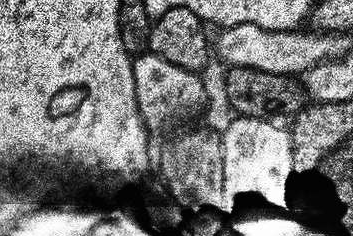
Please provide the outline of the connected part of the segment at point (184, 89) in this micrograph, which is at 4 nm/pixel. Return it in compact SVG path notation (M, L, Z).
M150 52L138 55L132 61L132 66L138 108L143 122L150 131L155 132L155 129L185 118L204 106L207 100L207 88L200 73L181 68L180 65Z

